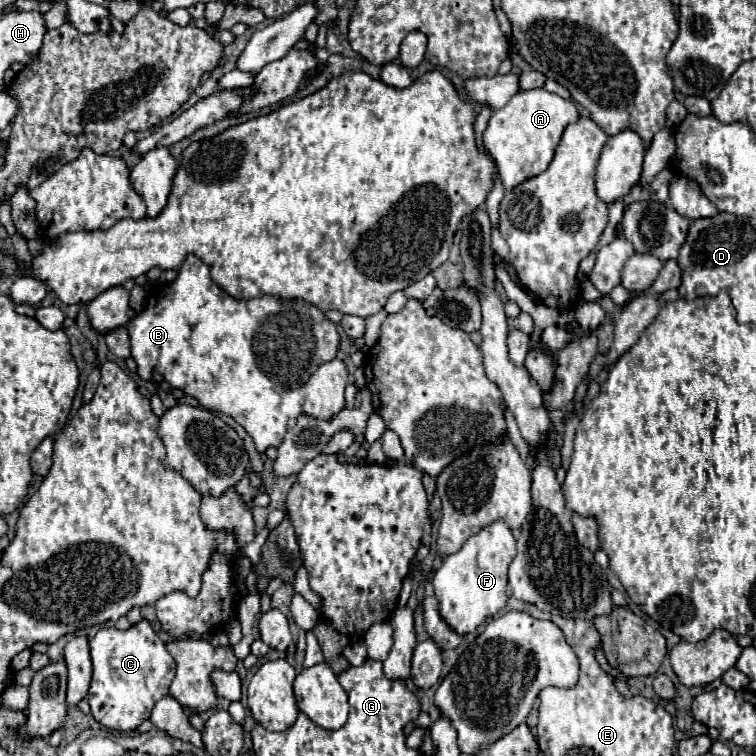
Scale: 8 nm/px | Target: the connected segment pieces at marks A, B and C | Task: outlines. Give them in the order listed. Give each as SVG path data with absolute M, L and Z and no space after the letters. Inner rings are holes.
M541 88L517 92L501 110L493 112L489 126L483 132L483 144L499 168L501 182L507 188L513 188L523 180L541 174L549 166L565 126L577 120L579 112L571 100L563 100Z
M189 254L181 266L181 270L177 272L177 278L169 284L169 290L157 298L157 304L153 306L153 310L143 310L135 316L135 320L131 320L131 324L127 326L129 330L129 338L131 338L131 356L135 358L137 362L137 376L141 380L153 380L153 372L159 372L173 388L179 388L183 390L185 394L193 396L201 408L205 410L215 410L215 412L223 412L227 416L231 416L239 426L245 428L245 432L253 438L255 442L255 448L259 454L263 454L269 446L279 446L285 432L295 424L297 416L303 412L303 396L305 396L305 382L309 380L309 376L323 364L323 362L329 362L337 356L337 350L339 350L339 332L335 328L333 322L329 322L325 318L325 314L309 304L309 302L303 302L303 300L289 300L289 298L279 298L279 296L261 296L261 298L251 298L251 300L237 300L233 296L229 296L223 288L219 288L213 280L211 280L211 274L209 274L209 268L207 264L197 258L195 254Z
M147 620L133 624L129 630L101 628L89 640L89 648L93 660L93 680L87 694L91 716L109 730L135 730L149 720L155 702L169 694L169 686L175 678L173 656Z

